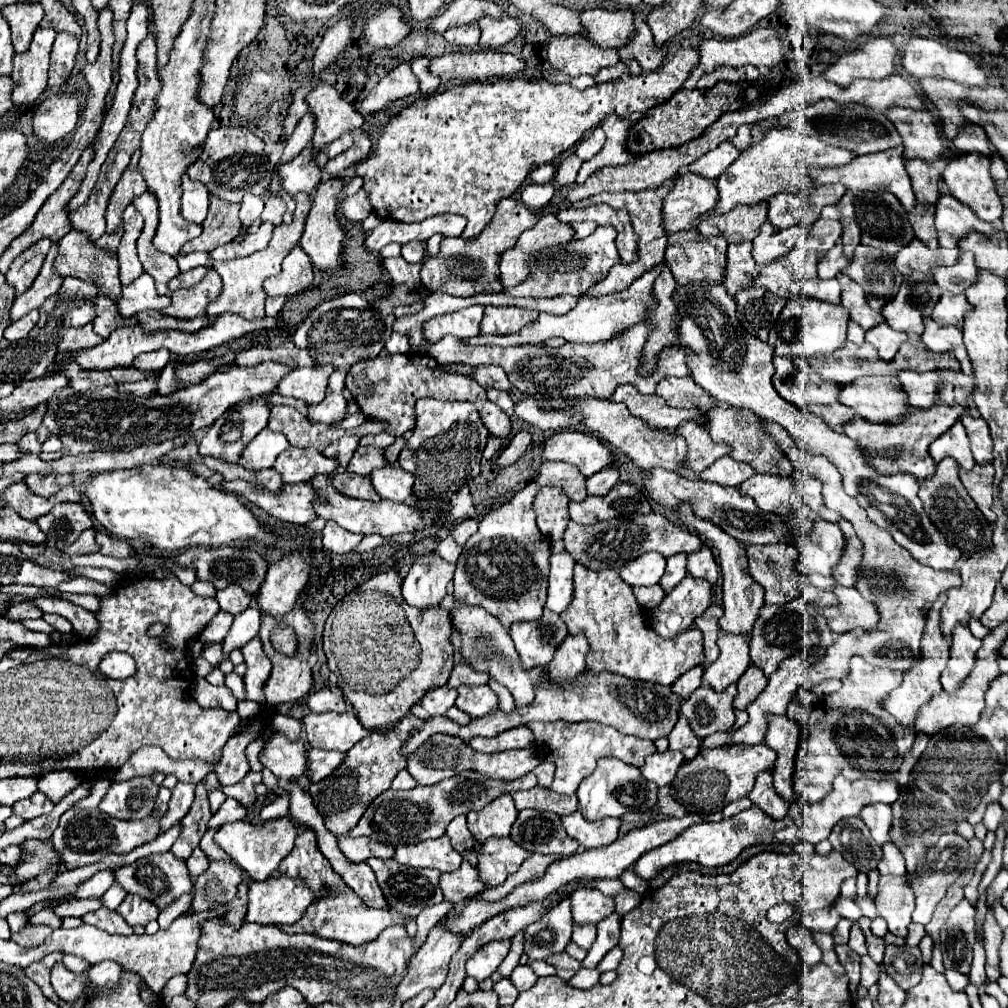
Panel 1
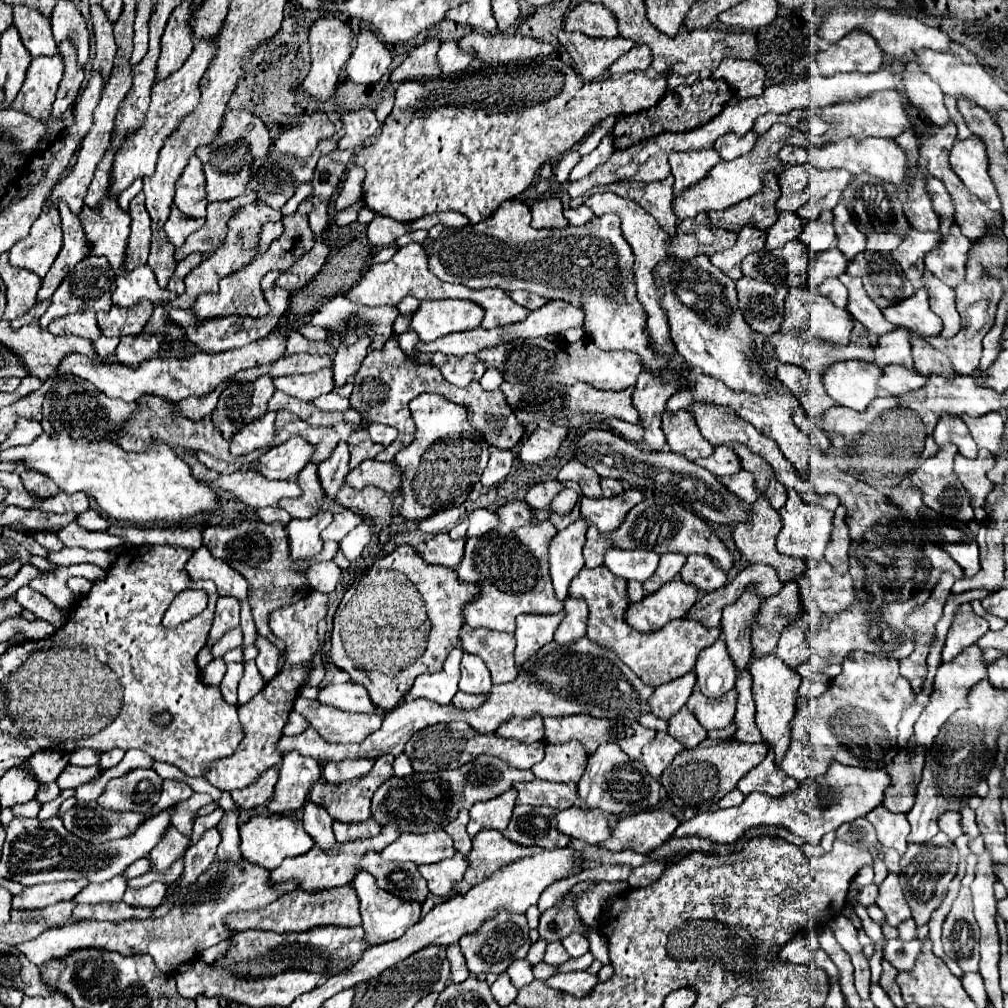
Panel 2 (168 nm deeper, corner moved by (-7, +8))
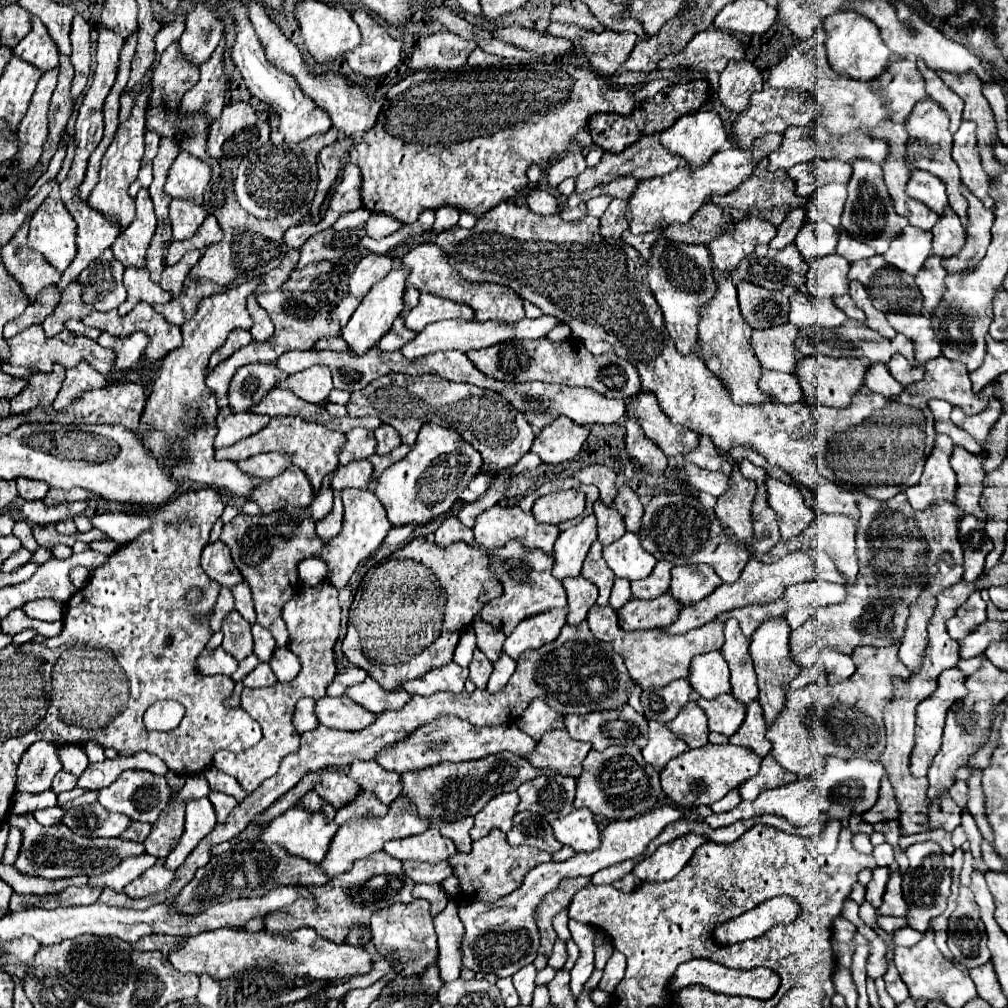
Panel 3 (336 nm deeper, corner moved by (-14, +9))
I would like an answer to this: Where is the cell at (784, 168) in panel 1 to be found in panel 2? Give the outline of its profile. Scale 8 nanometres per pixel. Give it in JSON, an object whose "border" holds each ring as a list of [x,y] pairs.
{"border":[[[773,125],[767,133],[759,135],[755,147],[739,157],[739,159],[733,159],[733,161],[719,161],[707,175],[707,179],[695,183],[695,187],[689,187],[689,191],[683,191],[683,195],[677,195],[673,199],[673,211],[675,211],[675,217],[681,221],[681,219],[687,219],[687,217],[695,217],[699,213],[707,213],[711,209],[717,209],[721,211],[723,207],[731,207],[755,193],[761,191],[763,183],[763,175],[767,171],[781,171],[783,169],[783,163],[779,161],[777,153],[779,149],[785,145],[787,141],[787,133],[789,133],[789,127],[787,125]]]}

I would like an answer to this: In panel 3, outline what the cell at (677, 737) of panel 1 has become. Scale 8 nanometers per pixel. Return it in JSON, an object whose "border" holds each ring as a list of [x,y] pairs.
{"border":[[[688,702],[682,712],[666,724],[678,738],[682,738],[690,748],[700,748],[708,744],[708,724],[706,714],[696,702]]]}

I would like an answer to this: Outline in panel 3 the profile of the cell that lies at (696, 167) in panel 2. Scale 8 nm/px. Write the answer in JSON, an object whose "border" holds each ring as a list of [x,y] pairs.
{"border":[[[700,108],[696,114],[686,114],[678,122],[674,122],[672,128],[668,128],[666,132],[660,134],[662,146],[666,146],[666,150],[670,150],[672,154],[684,158],[686,164],[690,166],[690,170],[698,170],[702,166],[706,166],[712,160],[712,156],[724,146],[726,140],[728,140],[726,128],[724,128],[720,116],[712,108]]]}

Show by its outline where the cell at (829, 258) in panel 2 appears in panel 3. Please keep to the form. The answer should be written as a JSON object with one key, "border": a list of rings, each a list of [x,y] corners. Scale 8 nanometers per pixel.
{"border":[[[828,254],[810,264],[808,292],[816,298],[834,298],[848,292],[850,264],[840,254]]]}

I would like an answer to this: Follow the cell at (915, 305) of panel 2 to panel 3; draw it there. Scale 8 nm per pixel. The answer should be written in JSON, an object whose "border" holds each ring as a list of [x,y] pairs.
{"border":[[[888,314],[888,322],[896,332],[902,332],[914,342],[916,360],[920,364],[942,354],[942,344],[932,328],[932,316],[924,314]]]}

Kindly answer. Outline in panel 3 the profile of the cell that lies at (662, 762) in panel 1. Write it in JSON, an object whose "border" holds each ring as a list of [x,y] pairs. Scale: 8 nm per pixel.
{"border":[[[650,720],[648,730],[648,744],[642,750],[644,760],[654,768],[664,768],[672,758],[680,756],[686,750],[686,742],[682,742],[676,734],[668,730],[666,724],[658,720]]]}

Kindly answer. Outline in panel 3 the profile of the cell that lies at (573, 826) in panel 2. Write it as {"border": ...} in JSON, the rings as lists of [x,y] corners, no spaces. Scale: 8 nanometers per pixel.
{"border":[[[586,808],[572,810],[568,816],[552,822],[554,836],[558,842],[572,846],[576,852],[590,852],[600,846],[600,828],[594,814]]]}

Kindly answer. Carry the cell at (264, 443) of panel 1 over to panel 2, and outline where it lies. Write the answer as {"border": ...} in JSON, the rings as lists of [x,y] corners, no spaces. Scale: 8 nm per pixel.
{"border":[[[269,411],[267,415],[247,423],[247,427],[241,427],[235,433],[235,437],[231,439],[229,451],[231,451],[231,455],[241,457],[253,449],[265,447],[273,439],[275,439],[275,413]]]}

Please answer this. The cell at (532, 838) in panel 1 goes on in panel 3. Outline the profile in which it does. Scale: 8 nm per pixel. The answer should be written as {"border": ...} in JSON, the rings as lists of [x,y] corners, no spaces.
{"border":[[[518,812],[514,816],[512,830],[506,834],[506,838],[508,838],[508,844],[514,844],[514,846],[528,844],[528,846],[546,850],[550,854],[562,848],[562,844],[554,838],[550,822],[538,812]]]}

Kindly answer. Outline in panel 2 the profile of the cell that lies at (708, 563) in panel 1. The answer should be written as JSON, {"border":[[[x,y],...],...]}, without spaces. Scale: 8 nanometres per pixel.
{"border":[[[689,555],[683,571],[679,573],[681,581],[695,585],[699,591],[715,591],[725,585],[727,577],[721,569],[717,569],[709,557],[705,555]]]}

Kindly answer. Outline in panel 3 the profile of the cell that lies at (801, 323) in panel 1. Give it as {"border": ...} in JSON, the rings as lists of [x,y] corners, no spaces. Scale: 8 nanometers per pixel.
{"border":[[[794,292],[790,296],[790,322],[796,326],[824,326],[838,328],[846,322],[846,314],[834,306],[832,300],[818,300],[810,294]]]}

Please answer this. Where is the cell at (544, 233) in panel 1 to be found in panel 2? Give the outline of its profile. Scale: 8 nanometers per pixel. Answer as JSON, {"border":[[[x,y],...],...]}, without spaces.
{"border":[[[549,197],[549,199],[539,199],[531,205],[531,227],[535,229],[543,229],[543,227],[567,227],[567,219],[563,217],[563,205],[557,197]]]}

